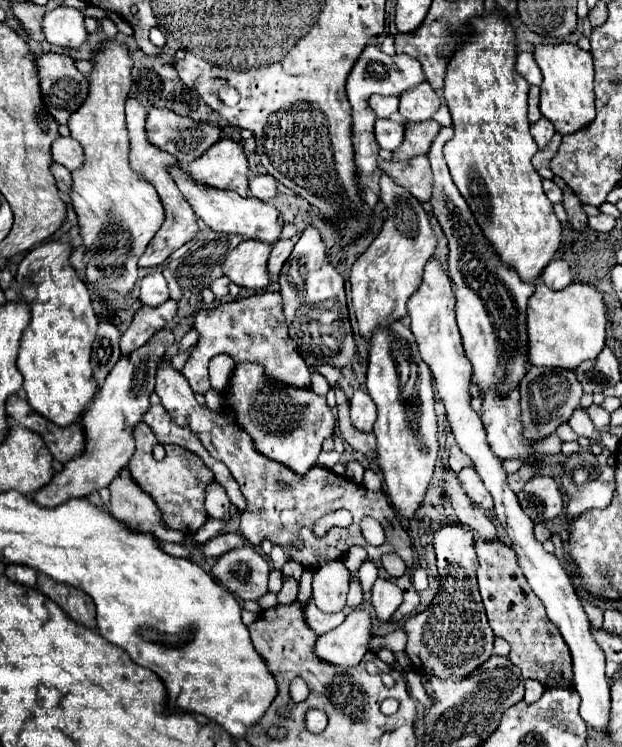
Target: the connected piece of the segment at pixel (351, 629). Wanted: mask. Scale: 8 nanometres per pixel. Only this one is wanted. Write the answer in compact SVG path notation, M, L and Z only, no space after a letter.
M355 608L345 618L343 624L319 636L315 644L315 654L331 664L355 666L369 650L369 642L373 638L371 630L373 630L371 614L363 608Z

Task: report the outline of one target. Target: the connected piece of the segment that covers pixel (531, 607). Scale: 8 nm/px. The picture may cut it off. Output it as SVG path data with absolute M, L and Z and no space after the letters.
M475 540L475 552L479 556L479 568L477 568L477 580L479 580L479 592L487 610L489 624L495 632L495 636L509 642L511 652L509 660L521 668L521 674L525 678L539 680L545 688L561 686L561 688L573 688L573 664L571 664L571 652L559 632L559 628L547 618L545 606L541 600L531 592L519 562L517 554L511 544L505 544L503 540Z

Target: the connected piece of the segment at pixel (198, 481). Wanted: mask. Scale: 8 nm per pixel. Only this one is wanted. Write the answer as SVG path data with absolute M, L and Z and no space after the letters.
M139 422L133 428L133 438L135 438L135 454L131 462L127 464L127 470L131 478L139 484L143 492L147 492L155 504L159 506L163 520L169 528L179 530L183 534L195 534L207 520L207 514L203 512L203 500L205 500L205 484L209 480L214 480L213 472L205 463L193 452L177 446L177 444L165 444L167 456L157 462L152 456L153 448L157 445L155 434Z

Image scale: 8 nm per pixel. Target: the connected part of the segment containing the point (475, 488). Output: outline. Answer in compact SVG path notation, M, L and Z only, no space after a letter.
M463 468L457 476L459 476L467 496L471 498L471 502L477 504L479 508L487 510L489 514L493 514L493 496L487 492L487 488L485 488L483 480L477 476L475 468Z

